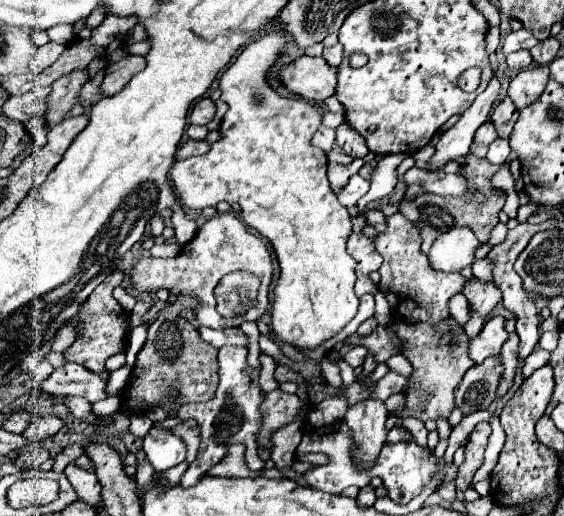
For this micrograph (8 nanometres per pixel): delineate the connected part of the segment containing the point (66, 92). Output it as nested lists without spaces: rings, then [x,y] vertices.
[[[74,70],[74,74],[68,74],[66,78],[58,78],[58,82],[52,84],[52,92],[48,96],[48,110],[46,110],[48,128],[54,128],[66,118],[70,108],[78,102],[78,94],[86,82],[88,82],[86,70]]]

